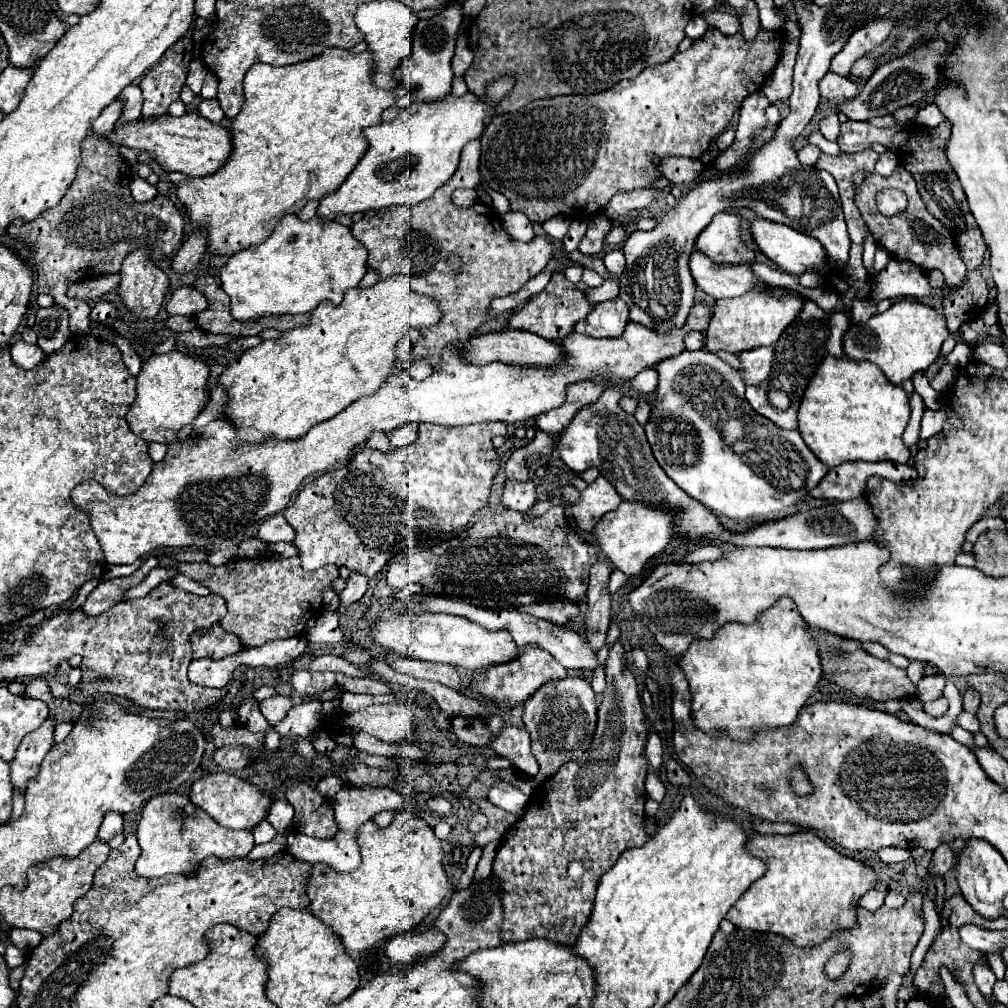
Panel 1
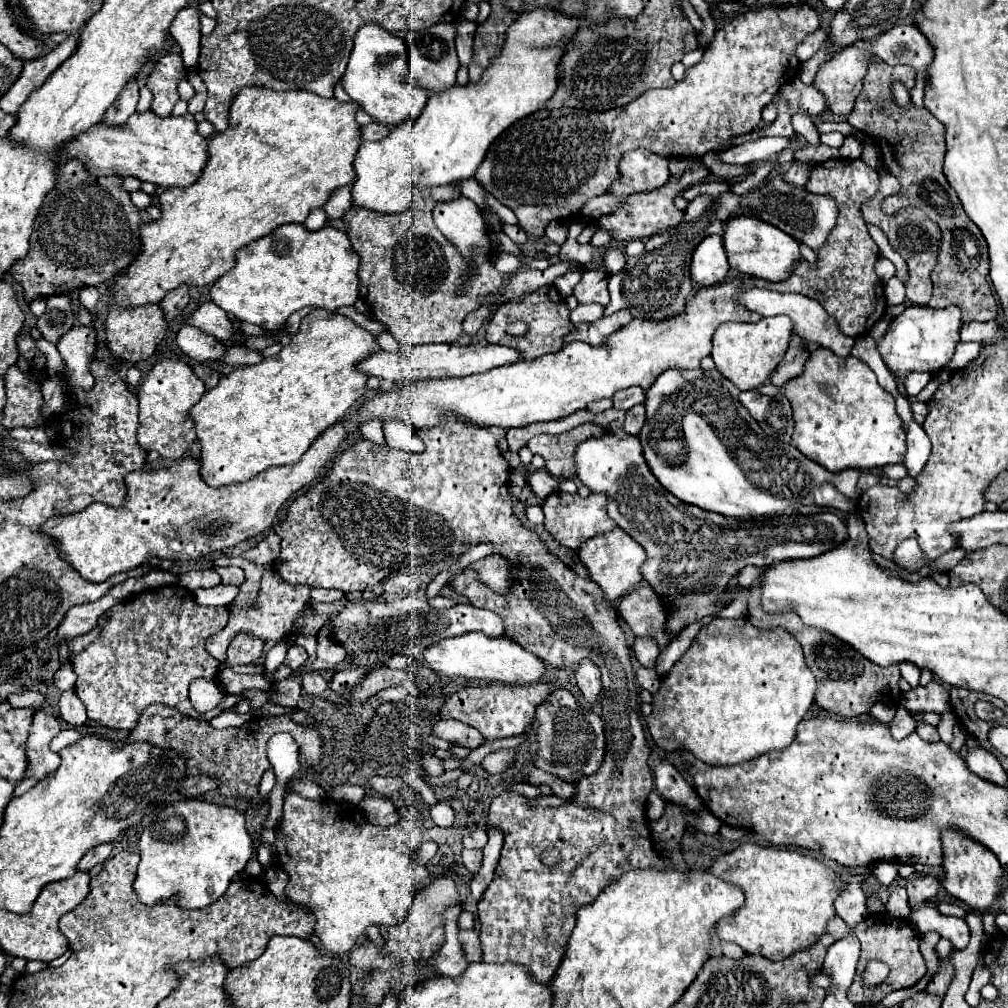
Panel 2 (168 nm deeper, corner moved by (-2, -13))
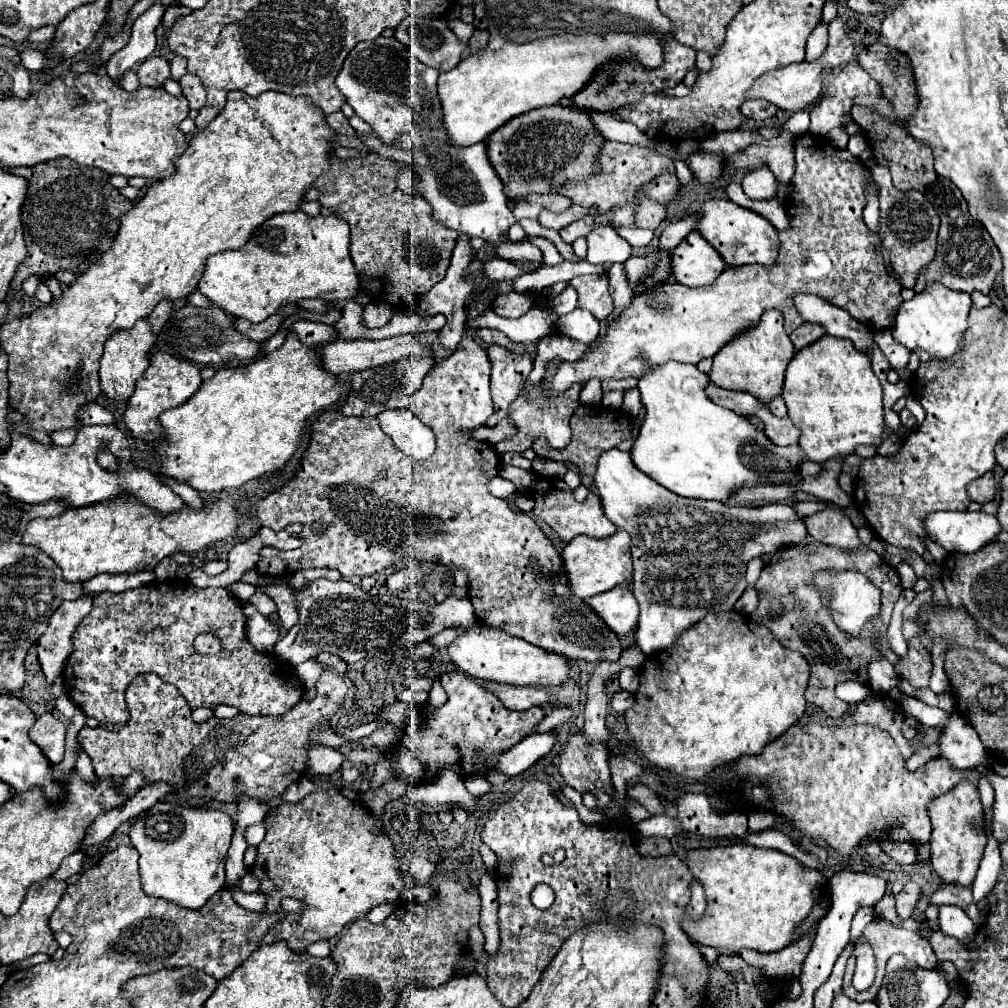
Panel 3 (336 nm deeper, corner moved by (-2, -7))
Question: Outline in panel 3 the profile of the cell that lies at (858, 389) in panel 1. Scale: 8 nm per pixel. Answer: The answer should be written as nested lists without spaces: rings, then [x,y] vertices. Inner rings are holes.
[[[821,337],[819,341],[799,349],[785,375],[783,399],[789,409],[789,419],[801,429],[799,445],[809,461],[823,463],[835,455],[847,455],[857,445],[881,445],[883,443],[883,391],[877,375],[871,369],[869,355],[857,351],[849,339]]]

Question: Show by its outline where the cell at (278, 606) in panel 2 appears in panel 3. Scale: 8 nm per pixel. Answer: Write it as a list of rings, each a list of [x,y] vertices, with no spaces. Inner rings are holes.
[[[199,635],[195,639],[195,649],[201,651],[201,653],[217,653],[221,649],[221,645],[217,643],[217,637],[215,635]]]

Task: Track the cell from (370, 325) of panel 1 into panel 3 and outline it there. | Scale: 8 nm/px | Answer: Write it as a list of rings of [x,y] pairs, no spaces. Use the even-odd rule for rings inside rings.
[[[291,335],[279,349],[263,355],[255,363],[221,367],[209,381],[203,381],[199,391],[187,403],[159,415],[163,437],[155,441],[155,453],[159,455],[157,475],[187,483],[199,493],[239,489],[251,479],[281,469],[297,451],[307,419],[313,413],[337,403],[341,393],[343,383],[319,367],[317,349],[301,345],[299,339]]]

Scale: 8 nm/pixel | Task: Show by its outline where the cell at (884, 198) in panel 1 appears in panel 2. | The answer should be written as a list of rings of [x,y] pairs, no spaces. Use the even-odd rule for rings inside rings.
[[[871,63],[863,79],[863,89],[847,117],[853,127],[875,139],[889,173],[901,181],[901,193],[883,199],[883,213],[895,215],[903,207],[919,207],[941,227],[941,251],[933,271],[933,297],[929,303],[937,303],[937,307],[957,305],[963,323],[995,319],[997,301],[987,281],[989,259],[985,239],[963,211],[957,193],[943,175],[943,157],[947,149],[945,127],[927,109],[917,109],[915,105],[909,105],[911,109],[893,109],[893,105],[889,105],[889,81],[905,81],[911,89],[915,83],[915,69],[907,65],[891,67],[887,63]]]

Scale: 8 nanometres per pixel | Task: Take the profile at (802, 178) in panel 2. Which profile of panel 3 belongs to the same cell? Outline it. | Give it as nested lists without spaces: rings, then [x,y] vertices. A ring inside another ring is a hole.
[[[759,167],[743,179],[743,191],[751,199],[771,199],[771,197],[789,197],[793,191],[793,185],[777,185],[777,179],[773,177],[773,171],[769,167]]]

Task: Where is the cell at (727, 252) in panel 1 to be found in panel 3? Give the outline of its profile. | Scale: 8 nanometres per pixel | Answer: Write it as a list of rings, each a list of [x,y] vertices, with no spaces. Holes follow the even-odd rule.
[[[697,231],[689,233],[671,255],[671,275],[685,287],[711,285],[725,269],[721,255],[701,239]]]

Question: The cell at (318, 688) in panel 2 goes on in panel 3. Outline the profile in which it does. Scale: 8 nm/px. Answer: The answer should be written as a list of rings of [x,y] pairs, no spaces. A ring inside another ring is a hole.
[[[305,661],[305,663],[301,663],[301,665],[297,667],[297,675],[301,677],[301,681],[305,683],[307,689],[317,683],[321,671],[323,671],[323,667],[321,667],[317,661]]]

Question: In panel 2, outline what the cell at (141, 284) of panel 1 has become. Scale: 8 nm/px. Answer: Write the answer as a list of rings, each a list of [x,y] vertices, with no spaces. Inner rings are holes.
[[[155,303],[155,305],[141,305],[141,307],[111,305],[105,329],[107,329],[109,349],[119,359],[125,359],[125,361],[131,361],[131,363],[139,363],[143,359],[149,359],[149,355],[155,351],[159,341],[165,337],[167,319],[165,319],[163,307],[159,303]]]

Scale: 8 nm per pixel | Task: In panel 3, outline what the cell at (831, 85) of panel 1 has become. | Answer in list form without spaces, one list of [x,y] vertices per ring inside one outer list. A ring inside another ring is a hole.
[[[745,101],[745,103],[741,103],[739,109],[741,109],[743,117],[747,117],[751,121],[757,121],[757,123],[763,123],[763,121],[771,119],[777,113],[777,107],[773,107],[767,101]]]

